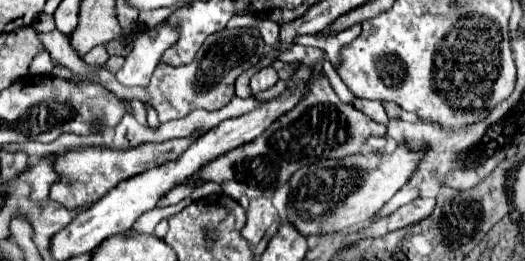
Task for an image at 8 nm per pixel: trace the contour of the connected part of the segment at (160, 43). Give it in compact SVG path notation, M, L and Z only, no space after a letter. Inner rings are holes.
M170 26L144 30L136 40L132 52L126 56L124 66L116 72L116 80L128 86L148 86L152 72L162 56L162 52L174 44L178 38L176 30Z

